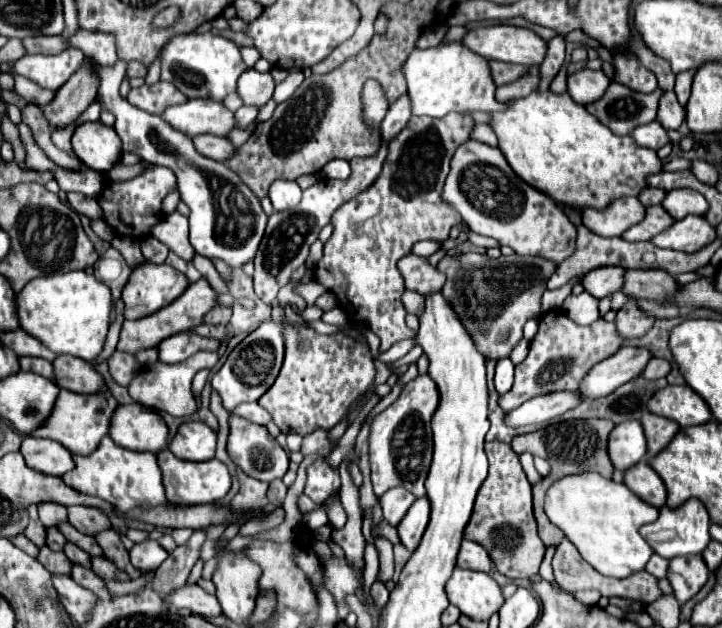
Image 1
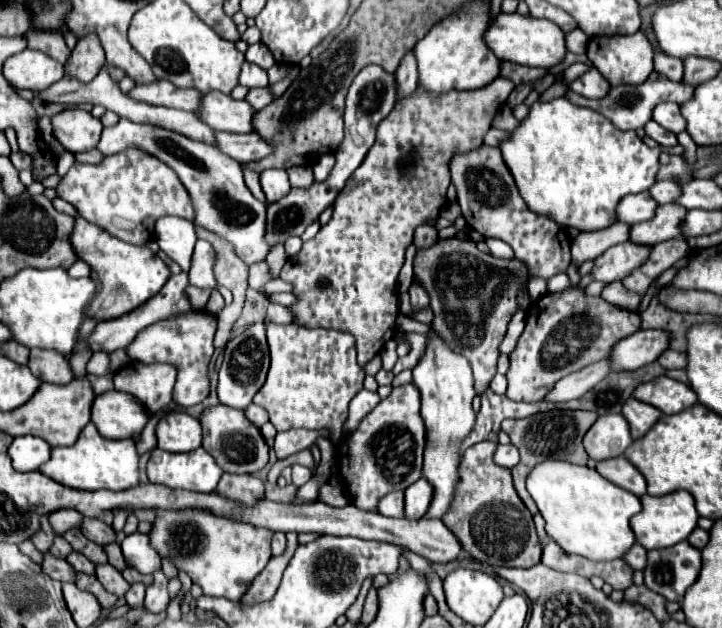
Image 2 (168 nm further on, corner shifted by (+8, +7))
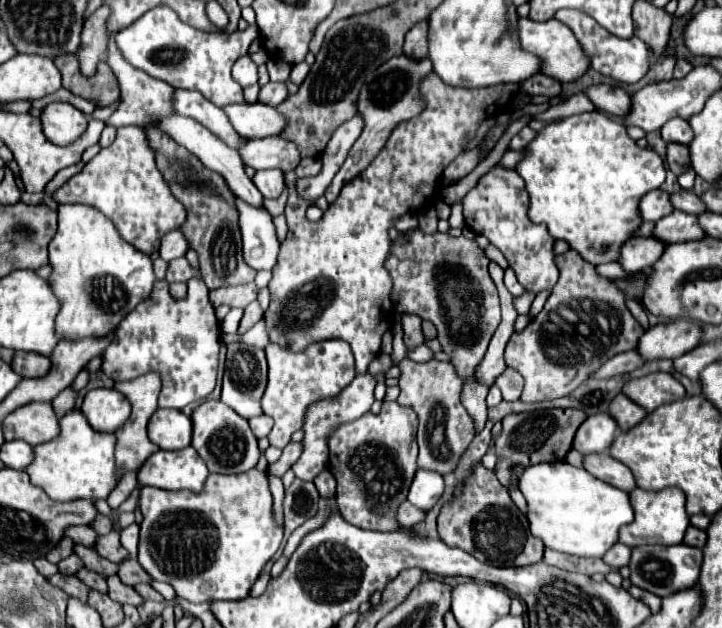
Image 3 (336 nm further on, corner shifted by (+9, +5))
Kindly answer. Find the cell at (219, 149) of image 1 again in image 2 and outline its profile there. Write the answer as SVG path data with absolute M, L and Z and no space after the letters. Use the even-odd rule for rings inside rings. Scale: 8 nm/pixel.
M215 132L215 148L239 164L259 160L271 154L269 144L255 132L249 134L233 134L233 132Z

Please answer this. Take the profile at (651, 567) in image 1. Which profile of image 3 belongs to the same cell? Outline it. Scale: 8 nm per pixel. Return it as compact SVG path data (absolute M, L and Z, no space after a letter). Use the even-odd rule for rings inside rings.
M616 542L616 544L602 556L602 560L604 560L608 566L622 568L622 566L626 566L628 560L630 560L630 548L624 546L624 544L620 544L620 542Z

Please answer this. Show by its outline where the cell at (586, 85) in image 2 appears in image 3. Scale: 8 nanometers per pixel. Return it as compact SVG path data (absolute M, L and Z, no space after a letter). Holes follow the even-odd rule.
M598 84L586 88L586 94L598 110L604 110L610 116L626 118L626 114L630 112L630 94L626 94L622 88Z

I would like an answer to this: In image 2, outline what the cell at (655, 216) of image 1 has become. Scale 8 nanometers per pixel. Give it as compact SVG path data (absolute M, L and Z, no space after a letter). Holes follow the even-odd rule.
M663 204L657 206L655 216L651 220L639 222L631 226L631 242L635 244L659 244L663 240L671 240L681 236L679 228L685 220L685 208L679 208L677 204Z

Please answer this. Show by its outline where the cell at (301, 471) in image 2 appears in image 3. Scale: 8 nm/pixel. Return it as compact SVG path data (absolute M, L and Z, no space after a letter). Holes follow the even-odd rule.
M358 374L336 398L328 400L318 400L308 406L306 416L304 416L304 438L302 438L302 454L298 462L292 466L294 474L300 480L314 480L322 470L328 468L328 436L342 424L354 422L362 414L366 414L374 402L374 386L376 380L372 382L372 374Z

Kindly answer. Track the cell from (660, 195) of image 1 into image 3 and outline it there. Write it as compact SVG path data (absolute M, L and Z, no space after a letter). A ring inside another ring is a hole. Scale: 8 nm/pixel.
M682 190L682 192L678 192L678 194L672 194L670 198L672 198L672 204L674 204L678 210L686 212L686 214L698 216L698 214L704 214L704 212L706 212L704 202L702 202L694 192L690 192L690 190Z

